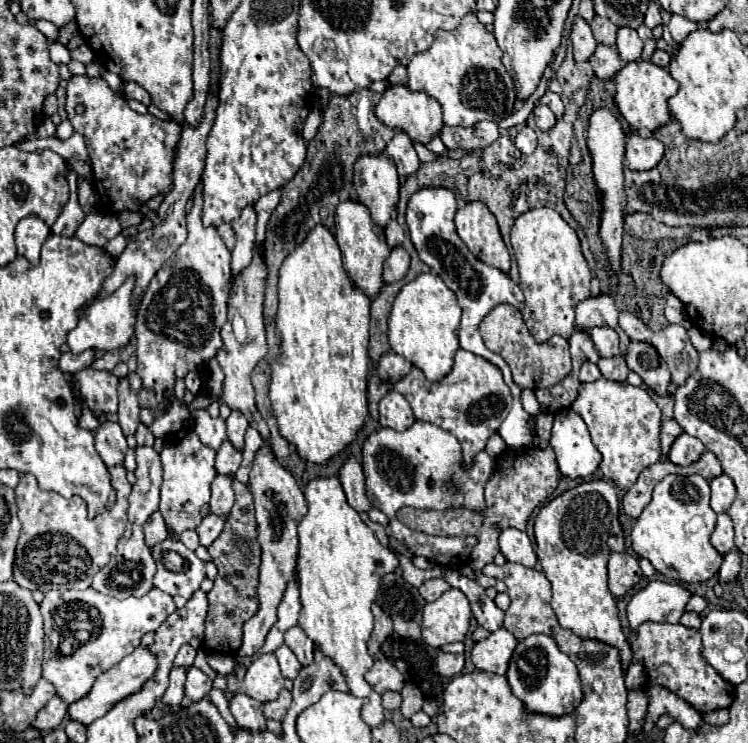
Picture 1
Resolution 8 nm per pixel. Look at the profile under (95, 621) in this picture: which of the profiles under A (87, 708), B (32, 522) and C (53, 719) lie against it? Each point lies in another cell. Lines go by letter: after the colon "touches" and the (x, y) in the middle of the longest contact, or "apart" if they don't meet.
A: touches (102, 673)
B: touches (68, 588)
C: touches (62, 699)

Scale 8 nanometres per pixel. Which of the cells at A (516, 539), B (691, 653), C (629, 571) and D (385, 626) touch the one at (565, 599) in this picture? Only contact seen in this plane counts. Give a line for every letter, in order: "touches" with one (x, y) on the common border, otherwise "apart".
A: touches (535, 554)
B: touches (630, 650)
C: touches (607, 572)
D: apart

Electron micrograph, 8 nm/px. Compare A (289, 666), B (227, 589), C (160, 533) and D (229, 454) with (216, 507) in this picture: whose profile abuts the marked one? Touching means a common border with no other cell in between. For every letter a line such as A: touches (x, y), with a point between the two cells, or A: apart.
A: apart
B: touches (234, 496)
C: apart
D: touches (224, 475)

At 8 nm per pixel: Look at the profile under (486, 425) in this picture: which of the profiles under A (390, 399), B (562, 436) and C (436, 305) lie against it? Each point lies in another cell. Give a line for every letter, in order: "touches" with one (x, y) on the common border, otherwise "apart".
A: touches (407, 401)
B: apart
C: touches (443, 376)

